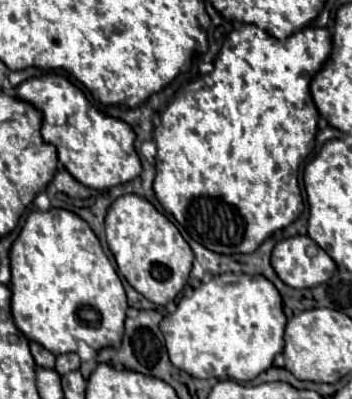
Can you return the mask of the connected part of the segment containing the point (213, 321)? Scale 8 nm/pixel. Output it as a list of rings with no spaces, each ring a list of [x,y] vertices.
[[[223,273],[201,283],[191,297],[183,297],[177,309],[161,321],[161,333],[165,337],[169,359],[177,369],[183,369],[197,379],[229,377],[235,381],[253,381],[259,373],[269,369],[275,355],[283,351],[285,321],[287,319],[283,313],[283,299],[277,287],[267,277],[247,273]]]

